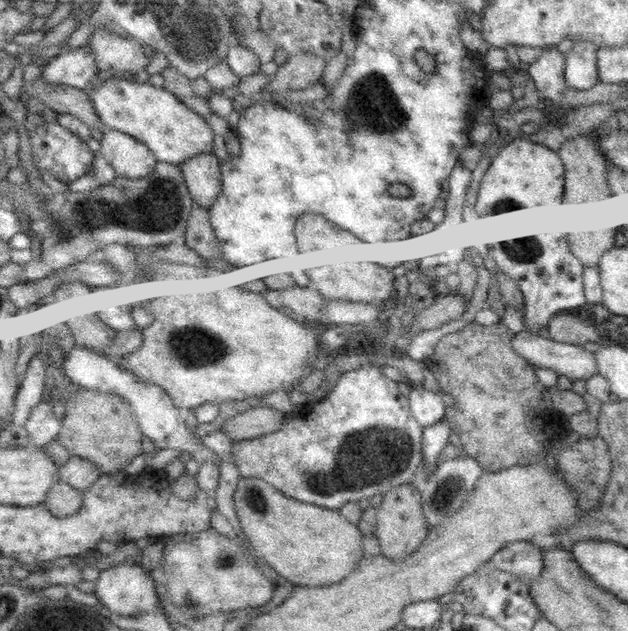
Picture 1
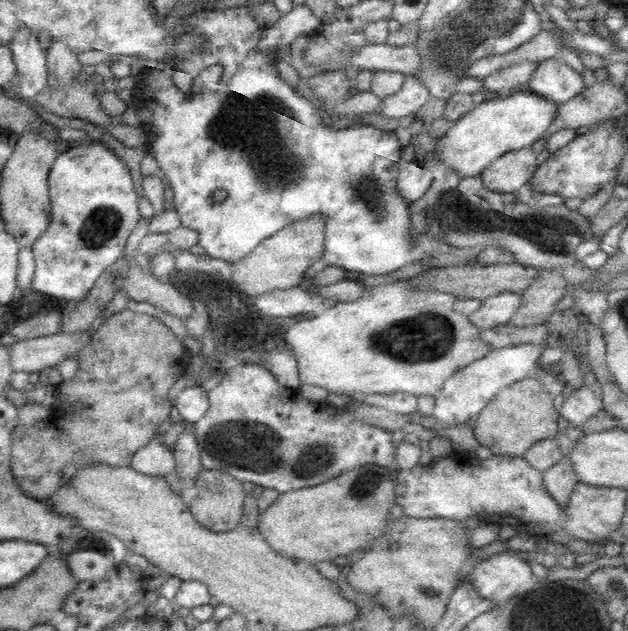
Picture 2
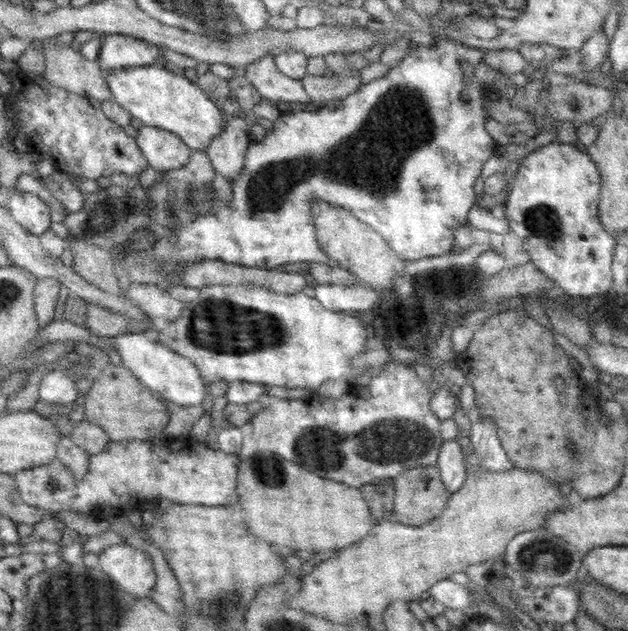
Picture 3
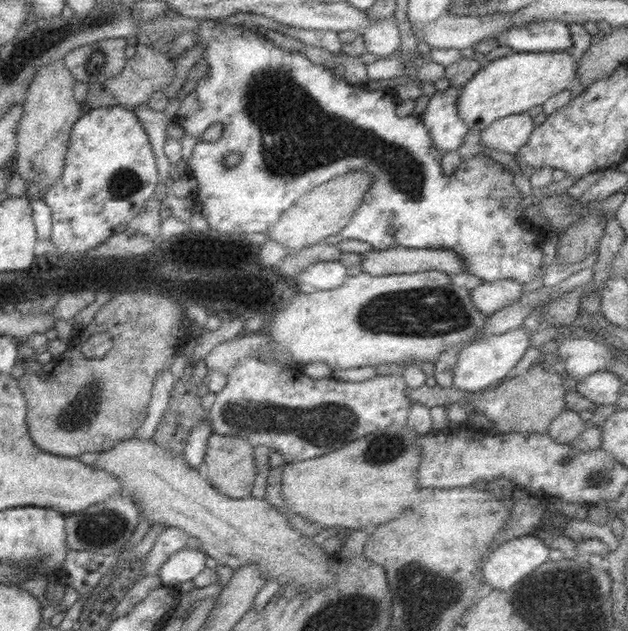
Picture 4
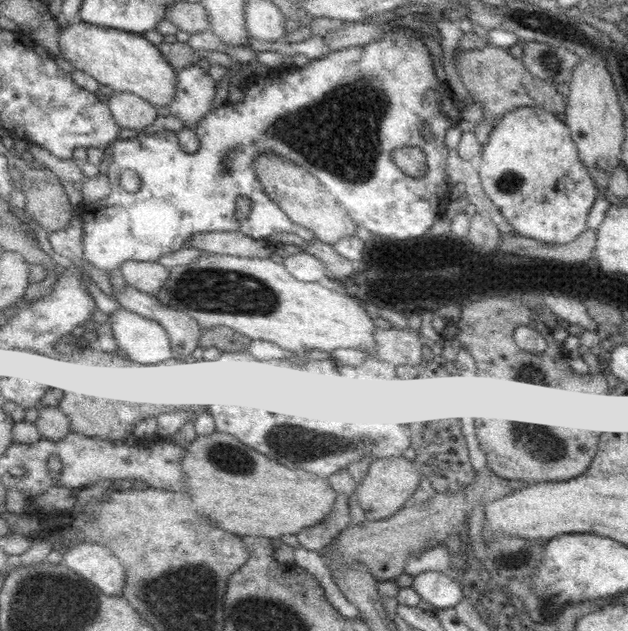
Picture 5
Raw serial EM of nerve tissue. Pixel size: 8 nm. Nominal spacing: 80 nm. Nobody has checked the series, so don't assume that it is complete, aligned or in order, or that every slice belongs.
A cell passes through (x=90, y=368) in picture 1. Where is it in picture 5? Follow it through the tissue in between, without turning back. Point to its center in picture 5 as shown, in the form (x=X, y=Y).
(x=144, y=340)

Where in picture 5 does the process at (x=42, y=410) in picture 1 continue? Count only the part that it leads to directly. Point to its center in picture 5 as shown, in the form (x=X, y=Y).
(x=27, y=390)

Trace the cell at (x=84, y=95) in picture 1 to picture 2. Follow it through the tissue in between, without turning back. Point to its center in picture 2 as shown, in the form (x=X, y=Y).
(x=598, y=101)

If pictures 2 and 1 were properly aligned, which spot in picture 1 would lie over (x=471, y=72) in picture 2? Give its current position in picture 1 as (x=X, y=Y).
(x=164, y=50)

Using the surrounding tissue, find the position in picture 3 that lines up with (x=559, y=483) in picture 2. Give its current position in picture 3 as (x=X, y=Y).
(x=77, y=466)

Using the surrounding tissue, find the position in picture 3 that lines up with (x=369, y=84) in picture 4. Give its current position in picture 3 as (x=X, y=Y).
(x=303, y=106)

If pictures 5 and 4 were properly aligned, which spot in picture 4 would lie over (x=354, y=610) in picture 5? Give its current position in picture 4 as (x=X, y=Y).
(x=256, y=595)

